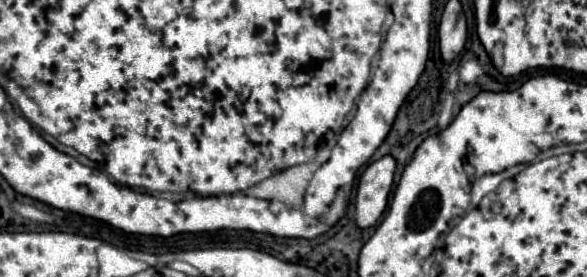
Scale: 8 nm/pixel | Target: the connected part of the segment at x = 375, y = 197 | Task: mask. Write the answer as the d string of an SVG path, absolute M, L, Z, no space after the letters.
M391 155L381 157L363 171L355 199L355 221L359 229L375 225L377 219L383 215L393 185L393 175L395 159Z

